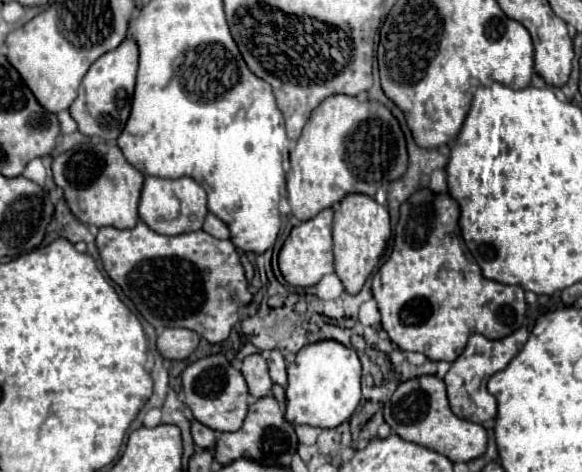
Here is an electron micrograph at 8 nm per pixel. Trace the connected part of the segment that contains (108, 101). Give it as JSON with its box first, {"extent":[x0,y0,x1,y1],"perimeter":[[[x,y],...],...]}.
{"extent":[71,37,137,141],"perimeter":[[[127,37],[117,49],[101,55],[85,73],[79,95],[71,105],[71,117],[77,121],[79,131],[87,137],[97,135],[103,141],[115,141],[131,111],[131,101],[133,101],[133,89],[135,89],[135,73],[137,73],[137,43],[133,37]]]}

